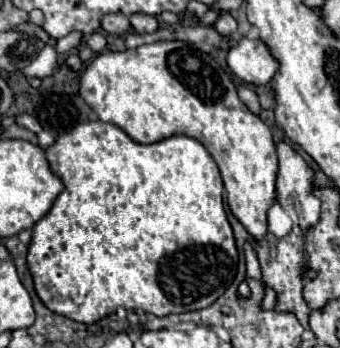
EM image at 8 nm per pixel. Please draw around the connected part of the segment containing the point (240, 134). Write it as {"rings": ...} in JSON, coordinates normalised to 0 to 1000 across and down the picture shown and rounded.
{"rings":[[[532,115],[426,126],[379,149],[303,149],[279,161],[244,207],[232,270],[303,351],[350,362],[409,414],[450,414],[526,385],[585,402],[650,489],[656,529],[674,557],[668,586],[685,621],[750,690],[768,690],[785,672],[785,603],[815,569],[809,408],[791,362],[756,328],[732,322],[732,310],[703,287],[674,213],[609,149],[591,149],[568,126]]]}

